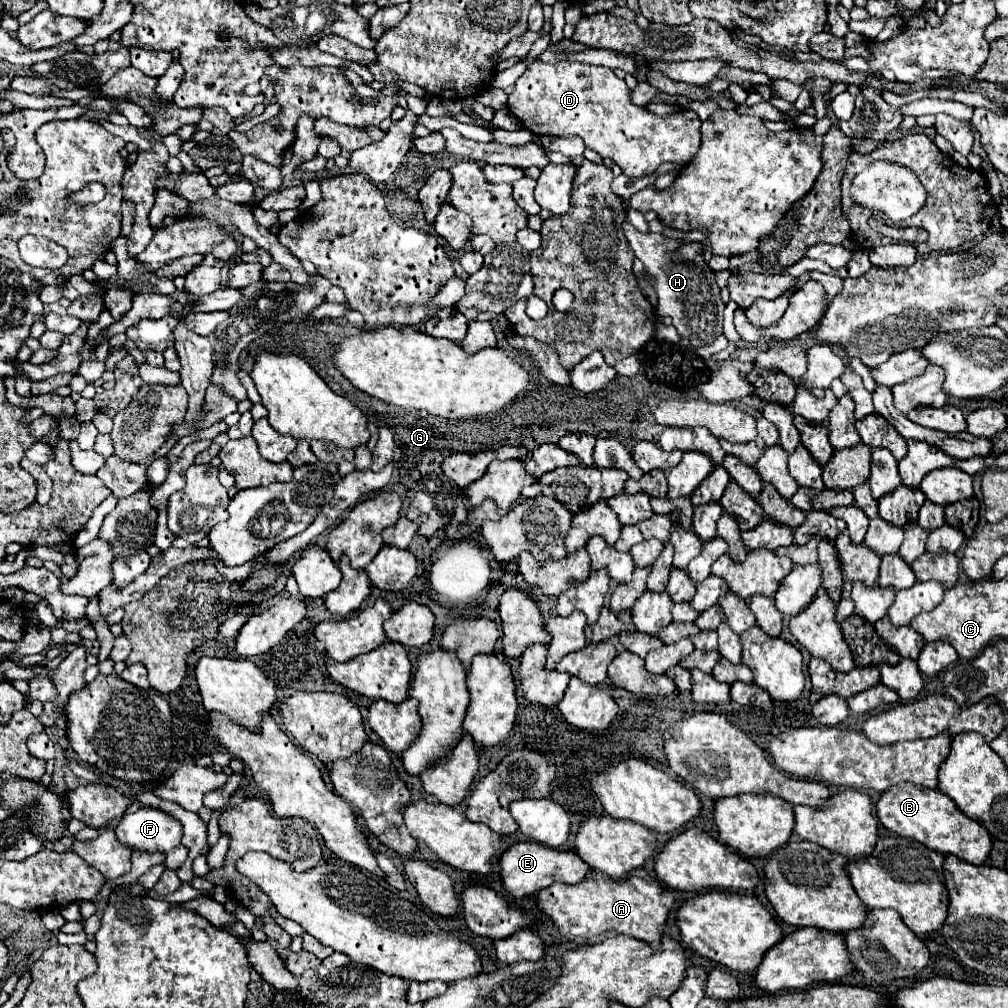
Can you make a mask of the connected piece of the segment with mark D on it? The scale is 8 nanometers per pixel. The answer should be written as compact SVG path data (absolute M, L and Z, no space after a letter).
M533 61L509 93L507 109L525 129L539 137L581 137L585 147L613 159L627 177L649 175L665 161L687 163L701 145L701 121L695 111L687 109L673 115L673 119L653 115L647 107L635 105L627 83L601 65Z

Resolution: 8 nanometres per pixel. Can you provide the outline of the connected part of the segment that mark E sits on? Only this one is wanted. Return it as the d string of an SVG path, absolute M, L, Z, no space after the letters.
M515 843L511 845L501 857L499 857L499 869L501 869L501 883L505 885L509 899L523 899L527 895L533 895L541 891L543 887L549 887L553 883L577 883L581 881L591 867L581 861L575 851L557 851L549 849L541 843Z

